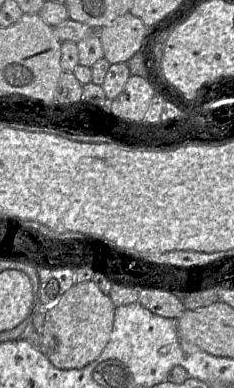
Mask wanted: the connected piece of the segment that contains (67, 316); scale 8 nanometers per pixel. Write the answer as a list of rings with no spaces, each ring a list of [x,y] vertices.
[[[93,281],[75,284],[46,313],[46,330],[56,339],[56,348],[48,356],[58,369],[80,369],[96,360],[109,342],[116,307]]]

